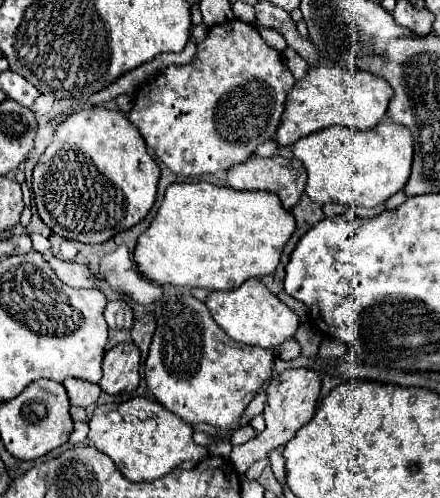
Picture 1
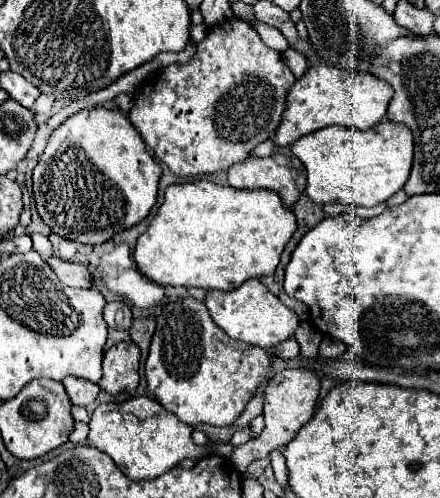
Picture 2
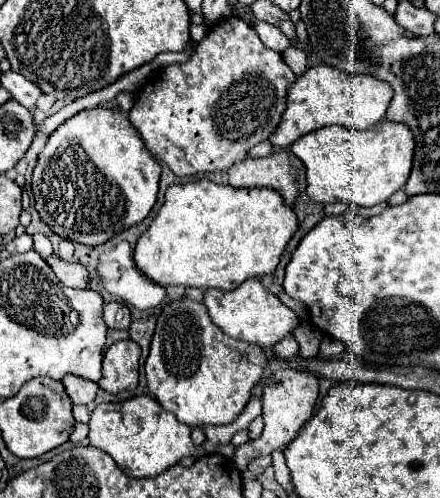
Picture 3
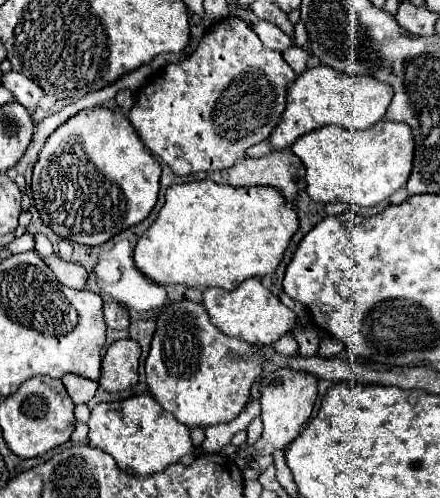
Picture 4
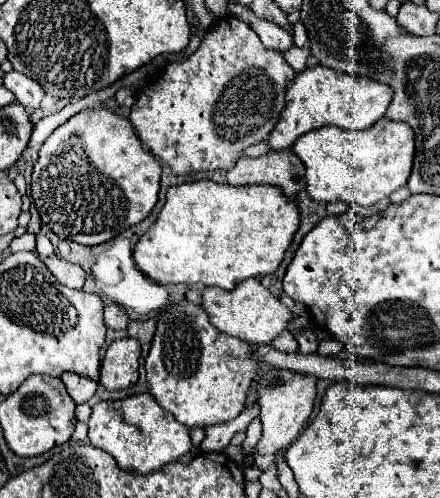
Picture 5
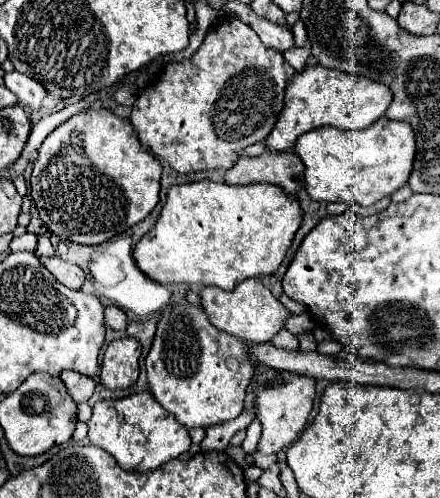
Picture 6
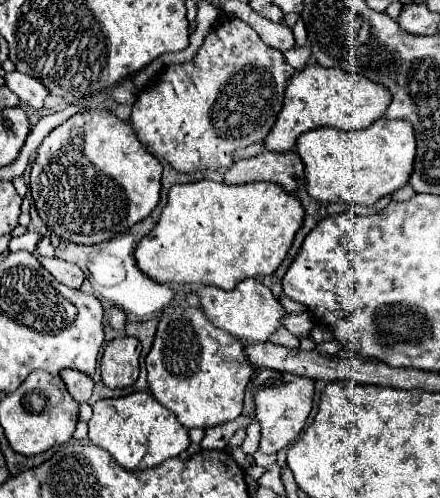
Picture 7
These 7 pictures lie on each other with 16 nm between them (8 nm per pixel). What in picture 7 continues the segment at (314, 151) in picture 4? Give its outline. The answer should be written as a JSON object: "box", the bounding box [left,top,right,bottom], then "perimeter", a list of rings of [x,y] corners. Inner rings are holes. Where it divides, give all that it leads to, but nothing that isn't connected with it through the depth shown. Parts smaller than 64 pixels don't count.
{"box":[296,118,416,206],"perimeter":[[[380,118],[360,132],[332,126],[304,132],[296,142],[296,152],[306,166],[306,190],[314,200],[372,206],[408,182],[416,156],[416,138],[410,122]]]}

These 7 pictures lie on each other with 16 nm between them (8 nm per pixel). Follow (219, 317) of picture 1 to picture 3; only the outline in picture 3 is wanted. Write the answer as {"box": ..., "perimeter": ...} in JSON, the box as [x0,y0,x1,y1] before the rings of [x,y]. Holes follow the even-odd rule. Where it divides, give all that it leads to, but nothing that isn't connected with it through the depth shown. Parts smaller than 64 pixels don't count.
{"box":[204,278,298,348],"perimeter":[[[250,278],[230,292],[216,290],[216,288],[206,290],[204,304],[210,312],[212,322],[224,334],[228,334],[230,338],[260,346],[260,348],[272,348],[280,340],[292,336],[298,326],[298,316],[290,308],[286,308],[272,292],[268,292],[268,288],[262,286],[258,278]]]}

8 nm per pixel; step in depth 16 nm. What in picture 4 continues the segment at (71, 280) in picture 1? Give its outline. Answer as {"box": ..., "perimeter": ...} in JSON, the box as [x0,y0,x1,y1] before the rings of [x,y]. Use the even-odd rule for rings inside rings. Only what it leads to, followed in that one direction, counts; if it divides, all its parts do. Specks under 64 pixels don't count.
{"box":[44,256,88,288],"perimeter":[[[48,256],[44,262],[50,266],[50,270],[56,274],[56,278],[68,286],[68,288],[84,288],[88,280],[88,272],[80,264],[72,264],[66,260],[60,260],[58,256]]]}

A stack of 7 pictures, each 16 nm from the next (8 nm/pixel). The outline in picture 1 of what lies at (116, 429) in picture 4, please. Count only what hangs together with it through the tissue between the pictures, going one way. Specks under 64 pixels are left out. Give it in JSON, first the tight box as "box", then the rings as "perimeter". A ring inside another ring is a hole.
{"box":[88,398,208,482],"perimeter":[[[132,398],[120,404],[98,406],[88,424],[90,444],[104,450],[114,460],[122,476],[132,482],[154,482],[188,460],[192,462],[194,458],[208,456],[202,446],[194,444],[192,426],[150,398]]]}

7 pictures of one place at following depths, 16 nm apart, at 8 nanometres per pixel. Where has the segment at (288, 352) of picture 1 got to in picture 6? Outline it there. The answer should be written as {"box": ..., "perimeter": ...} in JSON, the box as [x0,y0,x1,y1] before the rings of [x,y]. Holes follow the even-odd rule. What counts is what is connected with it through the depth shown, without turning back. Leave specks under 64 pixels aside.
{"box":[272,330,298,350],"perimeter":[[[280,330],[274,338],[272,338],[272,344],[278,344],[282,350],[296,350],[298,348],[298,340],[296,336],[292,336],[292,332],[288,330]]]}

